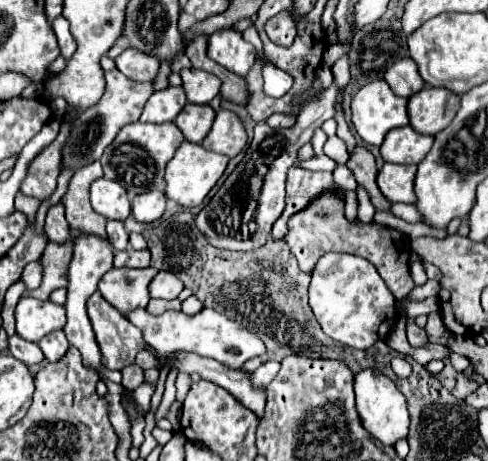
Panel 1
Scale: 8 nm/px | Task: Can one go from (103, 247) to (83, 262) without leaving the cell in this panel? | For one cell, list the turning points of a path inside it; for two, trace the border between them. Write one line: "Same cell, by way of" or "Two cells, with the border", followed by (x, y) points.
Same cell, by way of (93, 254)

